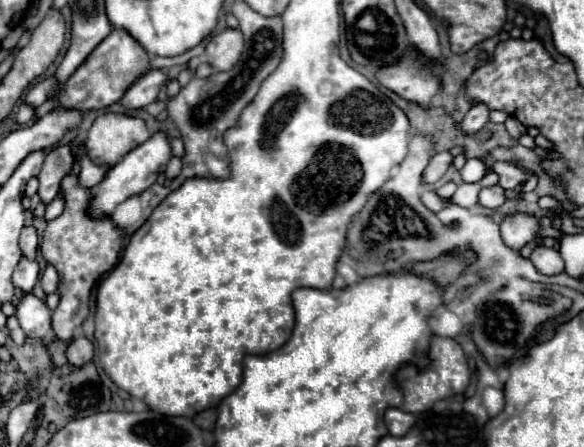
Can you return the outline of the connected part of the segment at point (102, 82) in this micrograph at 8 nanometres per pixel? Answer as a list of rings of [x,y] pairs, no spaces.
[[[114,29],[90,55],[88,59],[70,75],[66,85],[56,93],[56,103],[66,105],[66,109],[82,109],[82,113],[92,109],[104,109],[126,93],[126,89],[148,69],[148,53],[132,39],[126,31]]]

